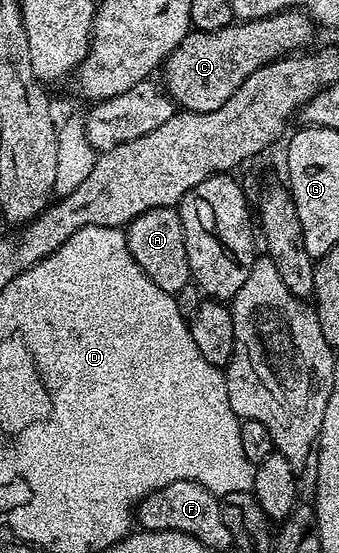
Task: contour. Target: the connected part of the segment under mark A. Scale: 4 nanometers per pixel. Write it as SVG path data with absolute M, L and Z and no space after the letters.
M174 207L149 209L149 213L141 213L125 228L129 253L141 265L141 269L165 293L178 296L192 282L189 269L189 257L185 253L185 237L178 210Z

